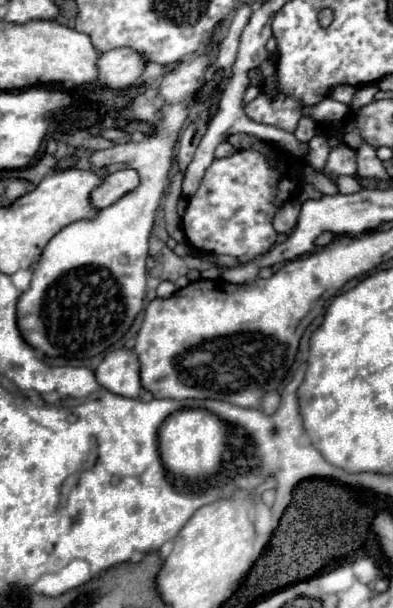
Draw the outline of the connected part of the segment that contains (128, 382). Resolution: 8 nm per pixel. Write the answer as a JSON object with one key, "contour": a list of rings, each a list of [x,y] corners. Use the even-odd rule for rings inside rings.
{"contour":[[[117,348],[107,352],[95,370],[97,382],[113,394],[137,398],[141,392],[139,356],[131,348]]]}

